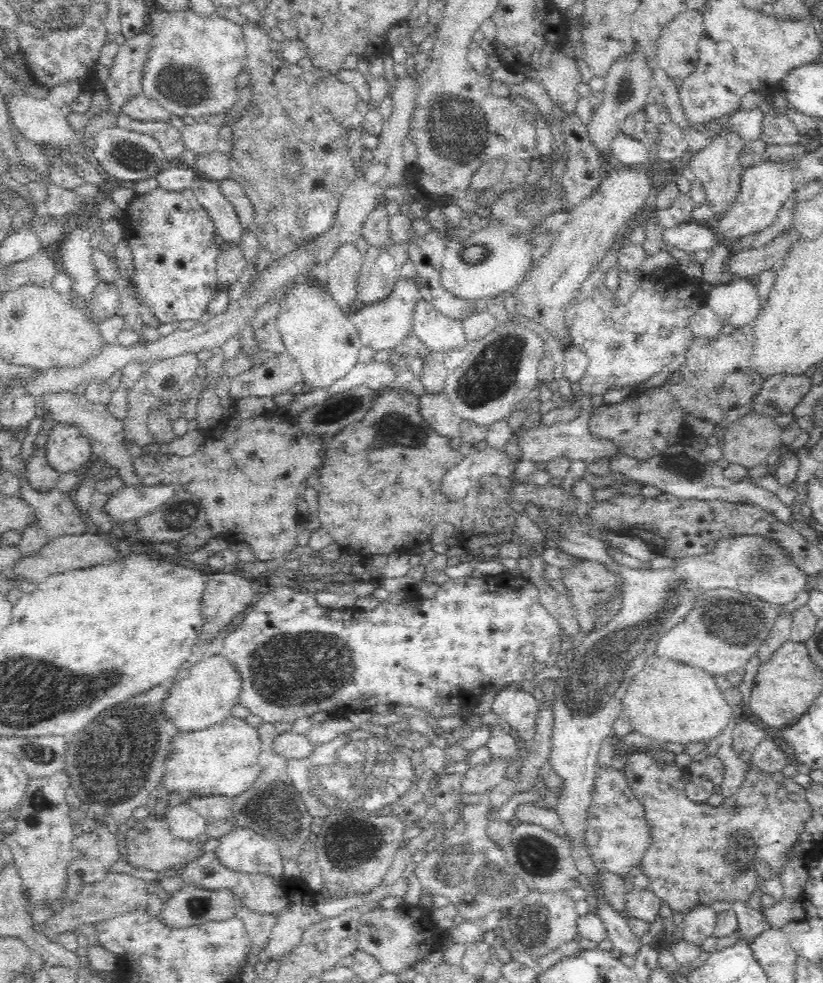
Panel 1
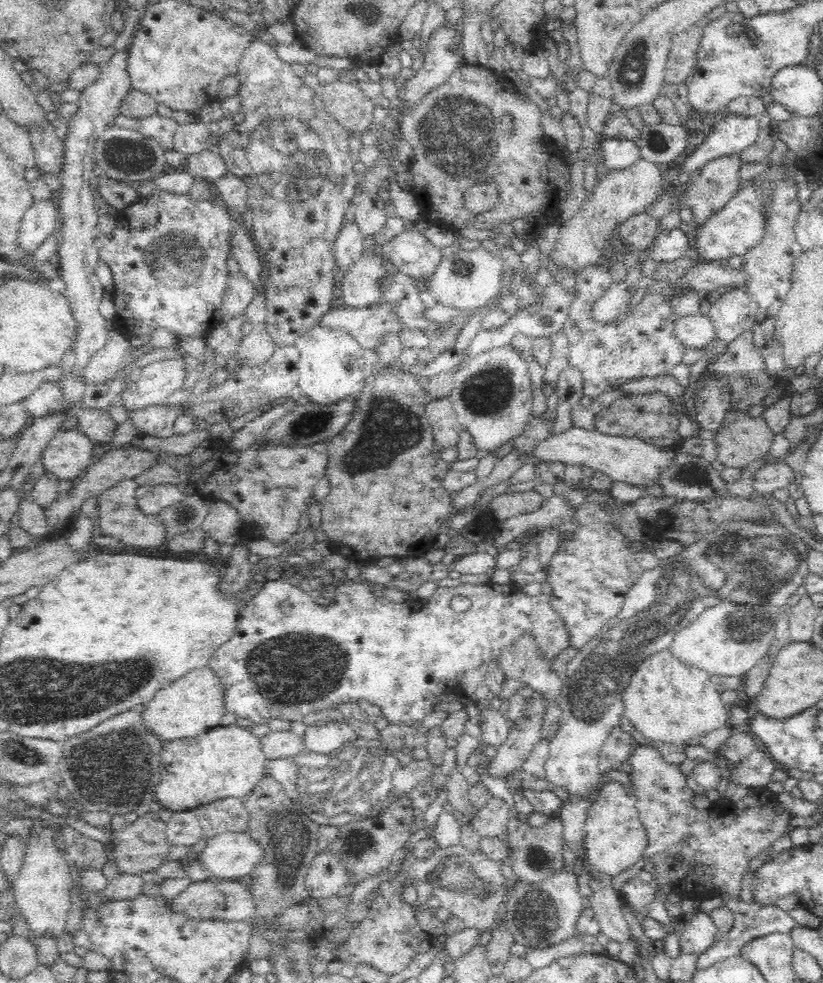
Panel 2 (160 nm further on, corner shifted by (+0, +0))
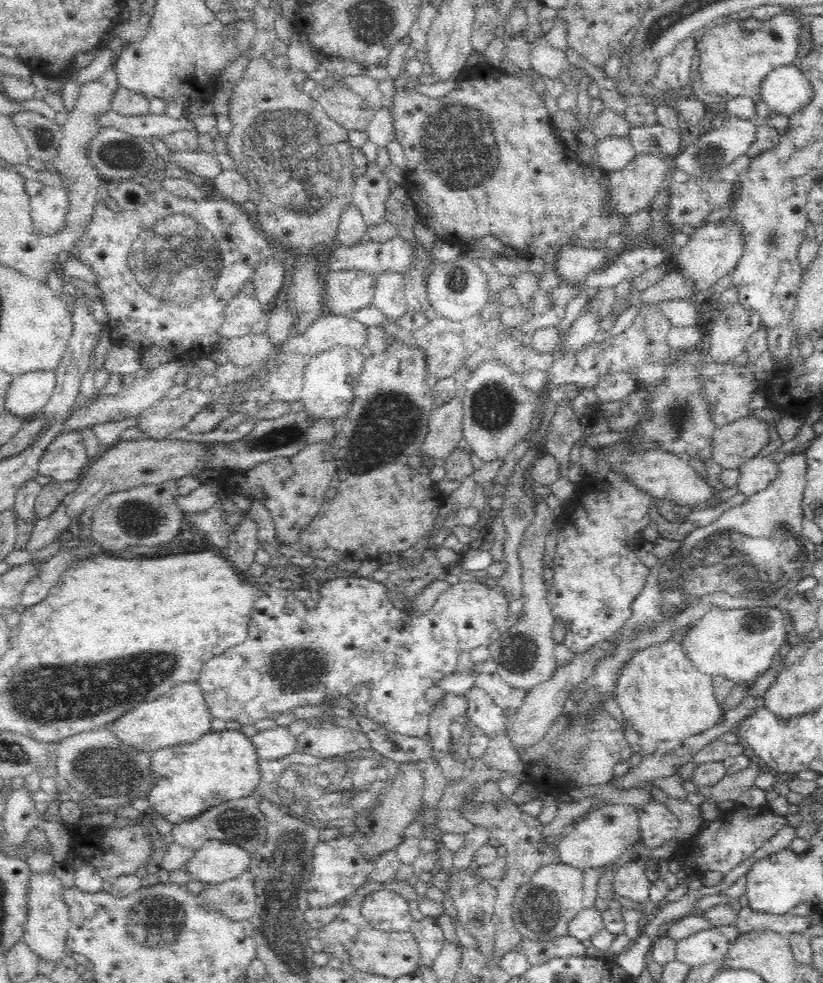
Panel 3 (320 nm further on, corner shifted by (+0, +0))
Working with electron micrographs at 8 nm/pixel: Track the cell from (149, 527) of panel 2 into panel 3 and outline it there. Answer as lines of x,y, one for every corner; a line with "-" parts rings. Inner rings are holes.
172,478
160,484
136,484
128,490
109,494
103,501
100,501
91,511
94,521
89,525
92,529
92,539
97,544
98,550
116,554
128,546
158,547
161,544
170,543
182,530
182,512
172,501
174,494
177,493
177,481
178,479

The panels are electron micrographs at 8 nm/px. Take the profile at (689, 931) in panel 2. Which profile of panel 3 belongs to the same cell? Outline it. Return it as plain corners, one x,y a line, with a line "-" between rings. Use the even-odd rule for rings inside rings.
709,925
704,930
698,930
686,938
676,941
677,959
690,966
700,966
710,962
712,958
724,956
730,942
721,935
719,929

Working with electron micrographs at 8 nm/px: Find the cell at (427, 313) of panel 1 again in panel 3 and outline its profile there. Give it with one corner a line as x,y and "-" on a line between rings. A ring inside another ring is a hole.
381,273
371,304
376,306
386,317
399,319
410,313
406,297
403,273

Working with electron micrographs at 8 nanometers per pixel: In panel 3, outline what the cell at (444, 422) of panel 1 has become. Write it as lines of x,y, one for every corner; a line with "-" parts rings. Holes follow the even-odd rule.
452,397
444,404
436,405
429,416
429,433
423,444
428,456
446,459
463,440
461,425
462,403
460,397

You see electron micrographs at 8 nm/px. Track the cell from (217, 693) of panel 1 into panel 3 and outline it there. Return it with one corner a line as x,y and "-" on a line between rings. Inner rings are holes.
199,679
188,680
174,686
166,696
160,696
152,702
142,702
134,710
112,722
112,730
116,730
116,734
124,738
124,742
138,746
140,750
155,751
202,738
204,734
211,732
213,718

